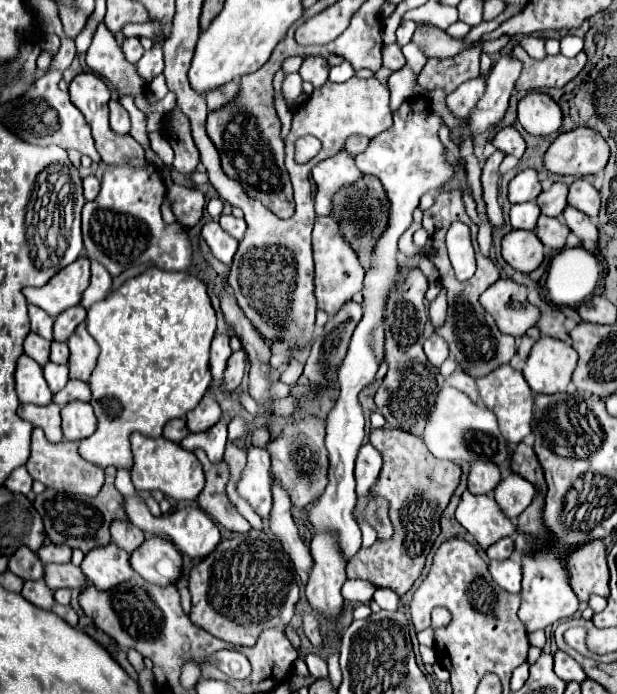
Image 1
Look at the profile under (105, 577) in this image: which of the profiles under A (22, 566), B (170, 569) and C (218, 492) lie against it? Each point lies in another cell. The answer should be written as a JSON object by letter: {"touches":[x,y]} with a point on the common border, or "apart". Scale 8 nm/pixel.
{"A":"apart","B":{"touches":[130,565]},"C":"apart"}

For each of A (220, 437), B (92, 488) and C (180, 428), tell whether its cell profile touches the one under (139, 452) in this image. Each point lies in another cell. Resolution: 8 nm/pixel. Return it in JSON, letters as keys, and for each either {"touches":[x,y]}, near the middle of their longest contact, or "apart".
{"A":{"touches":[184,448]},"B":"apart","C":{"touches":[170,440]}}

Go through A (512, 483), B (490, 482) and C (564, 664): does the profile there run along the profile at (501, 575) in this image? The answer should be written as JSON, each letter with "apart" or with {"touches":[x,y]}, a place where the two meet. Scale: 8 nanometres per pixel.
{"A":"apart","B":"apart","C":"apart"}

